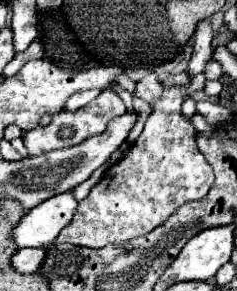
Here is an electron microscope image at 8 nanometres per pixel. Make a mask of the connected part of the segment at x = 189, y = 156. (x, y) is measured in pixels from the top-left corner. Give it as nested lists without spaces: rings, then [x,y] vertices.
[[[148,75],[136,83],[136,91],[132,95],[144,99],[152,107],[144,131],[136,143],[130,145],[124,157],[106,171],[90,195],[78,203],[78,213],[74,213],[70,225],[66,225],[56,237],[58,243],[92,249],[100,249],[110,243],[124,247],[132,239],[162,225],[184,203],[198,201],[208,193],[214,183],[212,167],[206,163],[196,145],[198,131],[180,111],[182,103],[196,91],[200,91],[200,87],[192,81],[188,85],[166,87],[156,75]]]

